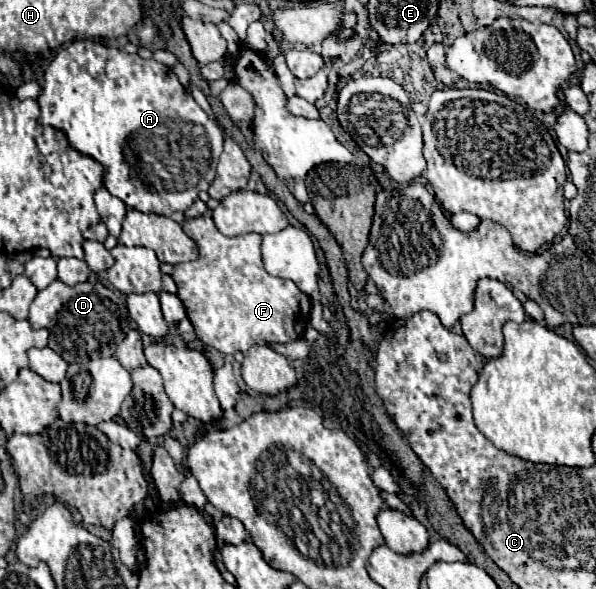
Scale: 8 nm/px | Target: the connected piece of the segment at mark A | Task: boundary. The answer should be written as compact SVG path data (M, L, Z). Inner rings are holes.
M73 41L69 47L61 49L57 53L57 57L51 61L51 65L47 67L45 71L45 83L43 83L43 91L39 95L39 107L41 107L41 125L51 125L51 127L57 127L61 131L67 133L71 145L83 153L83 155L89 155L93 159L97 159L99 163L103 163L107 167L107 173L105 173L105 189L119 197L127 207L133 207L141 213L157 213L157 215L165 215L165 217L171 217L171 213L175 211L187 211L197 199L199 199L199 191L207 191L209 185L215 181L215 167L217 167L217 161L219 161L219 155L223 151L223 129L211 121L207 117L207 113L195 103L195 99L191 97L189 91L183 89L183 85L179 83L177 75L157 63L155 59L141 59L139 55L129 55L125 51L119 51L117 47L107 47L103 45L101 41ZM153 167L161 167L161 177L155 175L155 169Z

